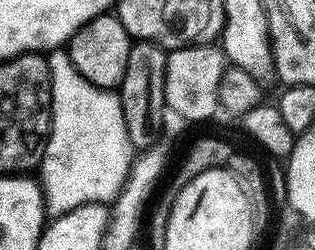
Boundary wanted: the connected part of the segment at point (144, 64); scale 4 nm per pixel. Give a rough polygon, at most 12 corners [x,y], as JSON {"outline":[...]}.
{"outline":[[133,42],[119,87],[134,151],[165,125],[166,51]]}

